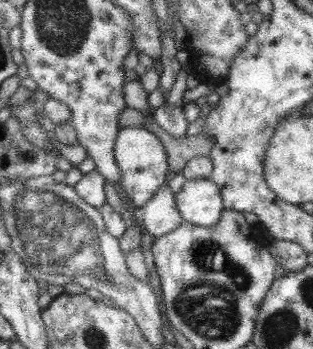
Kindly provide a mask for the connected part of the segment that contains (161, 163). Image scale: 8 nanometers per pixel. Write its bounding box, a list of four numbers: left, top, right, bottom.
[116,127,171,209]

